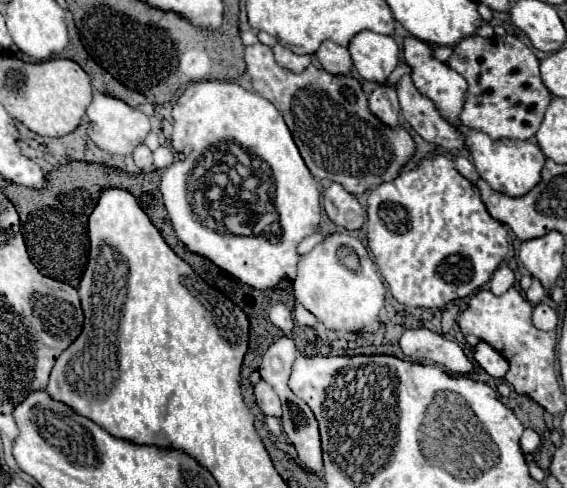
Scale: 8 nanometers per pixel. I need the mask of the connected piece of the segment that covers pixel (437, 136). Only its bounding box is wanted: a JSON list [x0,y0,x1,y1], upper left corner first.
[397,75,463,149]

